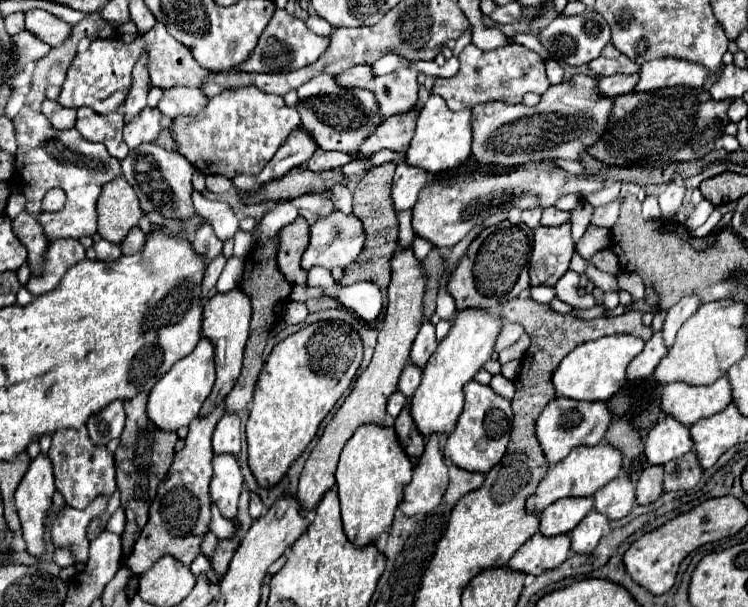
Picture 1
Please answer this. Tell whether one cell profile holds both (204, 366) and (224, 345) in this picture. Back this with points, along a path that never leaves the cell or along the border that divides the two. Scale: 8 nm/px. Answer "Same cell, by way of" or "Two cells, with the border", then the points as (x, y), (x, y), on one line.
Two cells, with the border (199, 415), (202, 405), (212, 392), (216, 380), (214, 347), (203, 338)

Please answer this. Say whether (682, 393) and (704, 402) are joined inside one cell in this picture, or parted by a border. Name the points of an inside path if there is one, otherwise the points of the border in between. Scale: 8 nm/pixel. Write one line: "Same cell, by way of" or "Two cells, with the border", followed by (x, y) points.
Same cell, by way of (691, 405)

